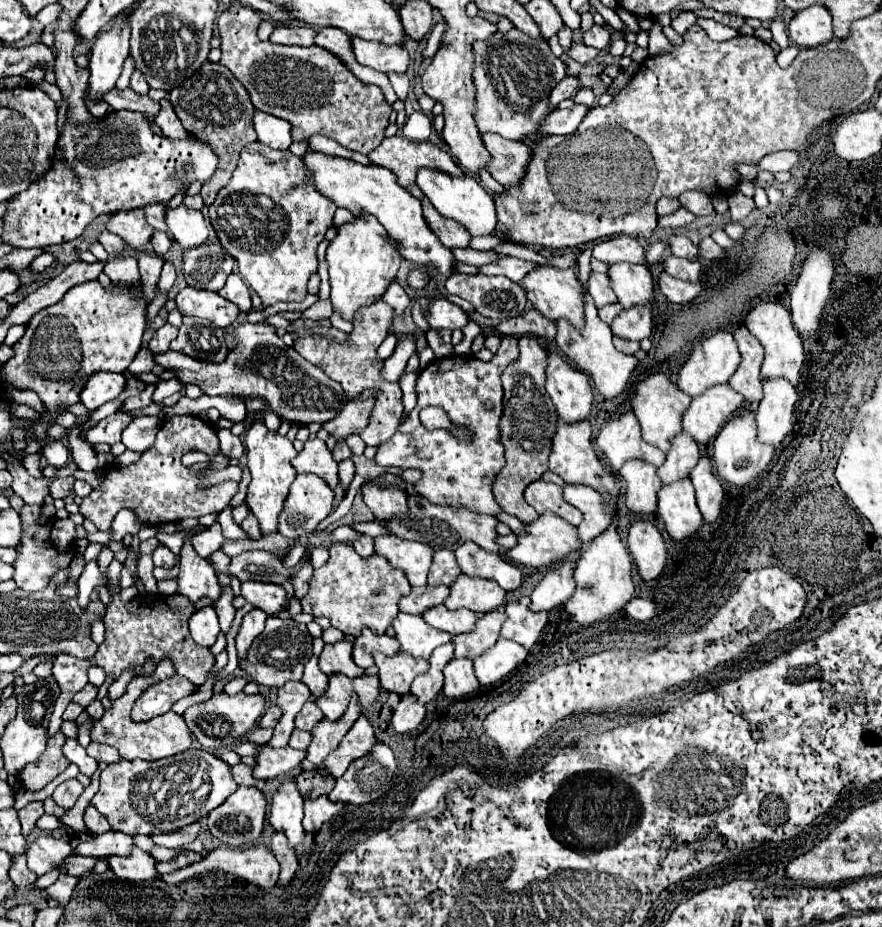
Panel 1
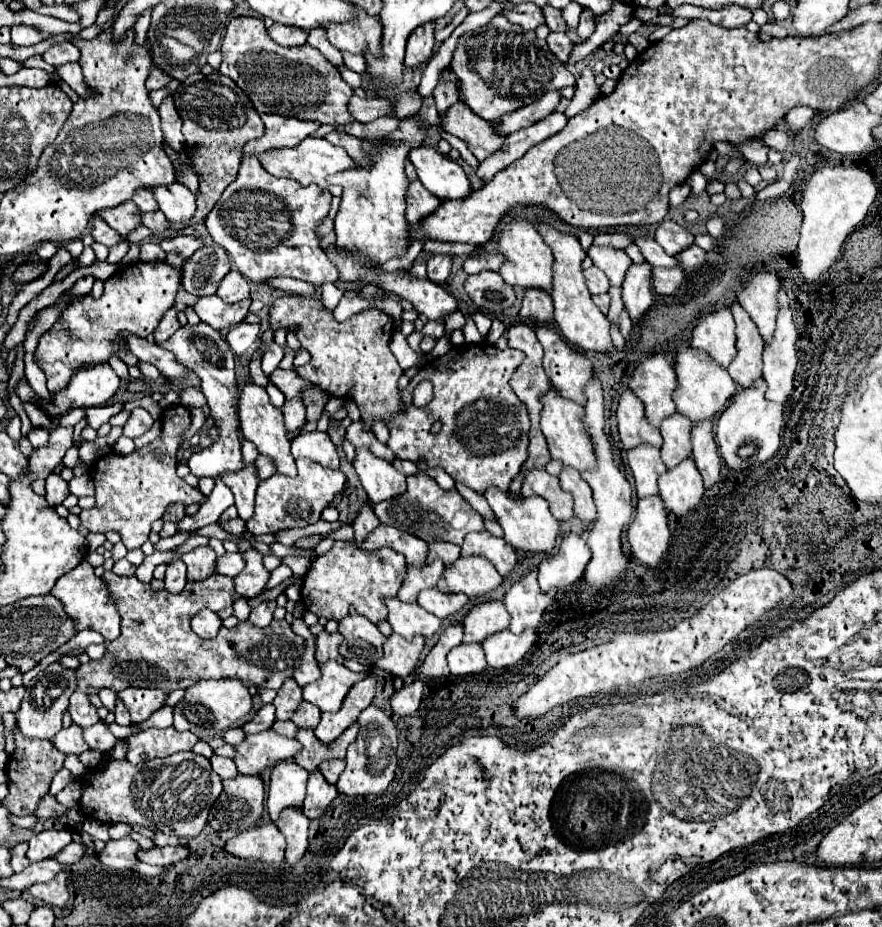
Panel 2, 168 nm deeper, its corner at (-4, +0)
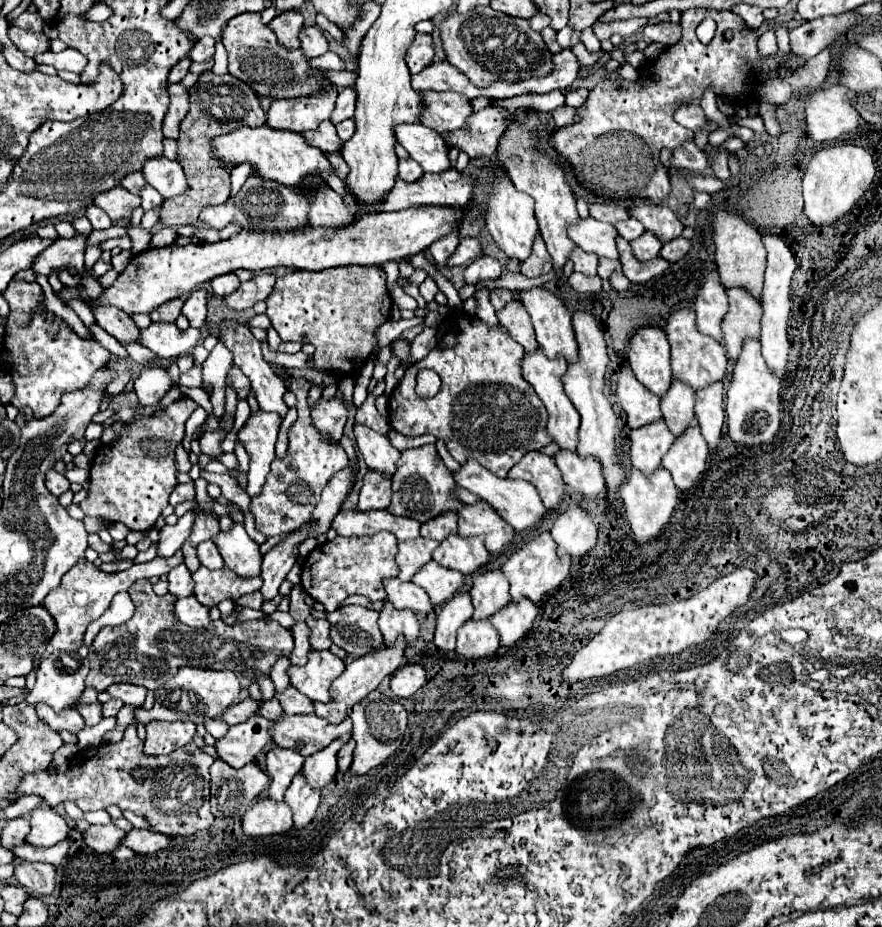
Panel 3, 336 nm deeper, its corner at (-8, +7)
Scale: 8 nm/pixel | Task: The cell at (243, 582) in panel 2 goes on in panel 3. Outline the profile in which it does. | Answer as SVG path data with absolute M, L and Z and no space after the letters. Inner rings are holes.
M233 522L229 532L221 530L213 540L227 568L231 568L235 574L243 574L245 578L259 576L263 556L259 554L259 544L245 532L243 522Z

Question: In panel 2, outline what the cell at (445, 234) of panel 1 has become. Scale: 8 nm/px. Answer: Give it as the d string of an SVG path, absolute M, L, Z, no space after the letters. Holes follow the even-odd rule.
M411 181L407 189L407 221L409 225L421 223L425 217L435 213L435 209L441 205L441 201L435 201L431 193L421 185L421 181Z

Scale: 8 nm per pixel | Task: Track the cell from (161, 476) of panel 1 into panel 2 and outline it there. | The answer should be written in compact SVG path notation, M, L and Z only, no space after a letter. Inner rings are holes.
M173 405L169 409L163 411L163 417L161 417L161 435L149 443L147 447L139 449L139 451L133 451L131 455L117 455L117 453L109 453L109 455L103 455L99 457L99 461L95 461L93 465L93 483L95 483L95 507L91 509L83 509L81 511L81 525L87 527L89 531L99 531L99 533L107 533L107 531L117 531L121 535L121 541L127 549L139 549L147 539L149 539L149 531L151 531L151 523L161 519L167 511L169 505L173 503L183 503L185 507L191 505L191 503L197 503L197 505L203 505L207 501L207 497L187 485L181 477L177 477L177 449L181 447L181 437L183 433L191 427L191 413L187 407L183 405Z

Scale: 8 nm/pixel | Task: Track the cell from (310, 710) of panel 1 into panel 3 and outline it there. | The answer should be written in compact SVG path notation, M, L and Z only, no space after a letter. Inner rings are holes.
M287 686L283 692L275 692L275 698L279 700L285 714L313 714L313 702L299 694L295 686Z

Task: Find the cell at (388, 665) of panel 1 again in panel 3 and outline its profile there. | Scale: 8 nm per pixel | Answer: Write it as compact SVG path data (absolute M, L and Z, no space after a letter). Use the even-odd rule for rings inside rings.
M385 600L379 618L379 630L385 638L385 644L395 642L399 634L407 638L407 644L413 644L419 636L419 622L411 610L397 610L389 600Z

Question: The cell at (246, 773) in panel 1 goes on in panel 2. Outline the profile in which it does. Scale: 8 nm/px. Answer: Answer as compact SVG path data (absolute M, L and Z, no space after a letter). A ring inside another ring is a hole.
M213 755L213 757L211 757L211 763L215 765L215 771L219 773L219 777L223 777L223 779L237 777L237 773L239 773L239 771L237 771L237 765L235 765L235 761L233 761L233 759Z

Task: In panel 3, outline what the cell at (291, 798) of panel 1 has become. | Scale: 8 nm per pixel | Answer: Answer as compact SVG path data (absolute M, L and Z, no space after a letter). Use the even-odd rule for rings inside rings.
M273 746L267 752L267 774L271 778L269 784L269 796L277 802L283 800L285 790L289 788L295 774L299 774L303 768L303 756L295 750Z

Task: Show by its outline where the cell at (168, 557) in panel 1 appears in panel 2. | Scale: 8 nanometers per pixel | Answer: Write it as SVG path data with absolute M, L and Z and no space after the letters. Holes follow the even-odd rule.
M181 559L171 561L167 565L167 573L164 577L165 589L171 593L181 593L185 583L187 583L187 567L183 565Z

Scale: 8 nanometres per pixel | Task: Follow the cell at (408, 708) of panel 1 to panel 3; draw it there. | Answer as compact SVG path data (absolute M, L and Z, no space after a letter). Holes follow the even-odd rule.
M405 664L391 676L391 690L399 698L413 696L425 684L425 670L419 664Z

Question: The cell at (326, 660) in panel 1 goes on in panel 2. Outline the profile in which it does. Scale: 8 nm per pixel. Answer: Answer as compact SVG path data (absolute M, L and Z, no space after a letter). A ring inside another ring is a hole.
M323 631L319 637L317 637L317 661L319 663L327 663L327 661L337 661L343 665L345 657L339 653L339 647L343 643L343 637L339 633L327 633Z

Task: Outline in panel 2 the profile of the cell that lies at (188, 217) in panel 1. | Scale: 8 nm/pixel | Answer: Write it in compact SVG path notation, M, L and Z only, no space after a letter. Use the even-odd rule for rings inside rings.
M179 181L175 185L167 185L163 189L153 189L155 199L165 213L165 217L175 225L187 225L195 215L195 195Z

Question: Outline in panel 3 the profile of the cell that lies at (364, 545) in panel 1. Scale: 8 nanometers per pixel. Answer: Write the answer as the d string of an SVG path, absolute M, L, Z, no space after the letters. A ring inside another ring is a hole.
M369 470L359 494L359 510L381 510L391 504L391 478L383 472Z

